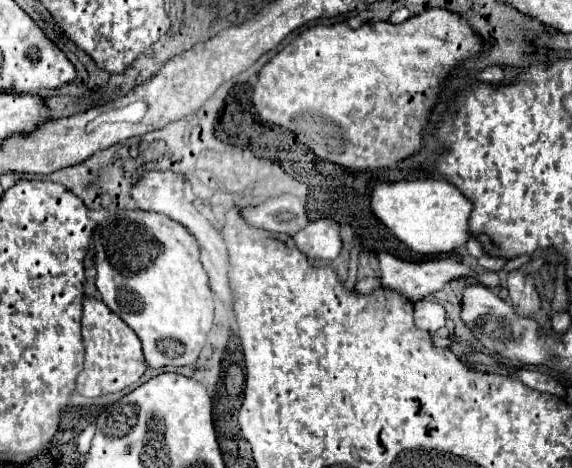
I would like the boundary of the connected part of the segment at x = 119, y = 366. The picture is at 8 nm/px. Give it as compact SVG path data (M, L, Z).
M85 298L81 324L85 342L85 368L77 378L77 392L89 398L97 398L133 386L147 370L137 334L97 298Z

